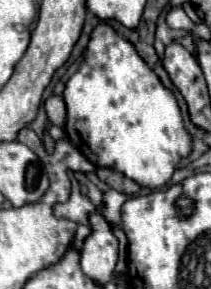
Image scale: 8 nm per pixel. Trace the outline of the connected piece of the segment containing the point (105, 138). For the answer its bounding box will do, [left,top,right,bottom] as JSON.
[63,24,191,188]

